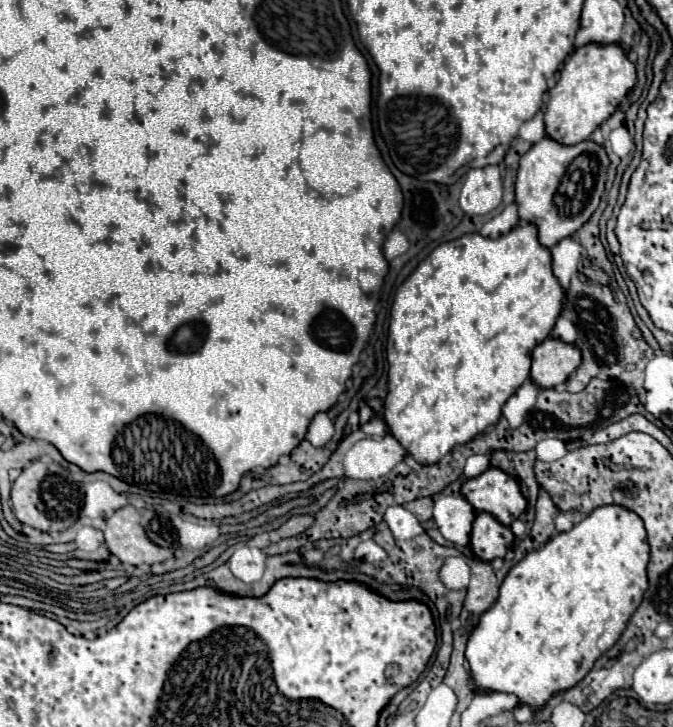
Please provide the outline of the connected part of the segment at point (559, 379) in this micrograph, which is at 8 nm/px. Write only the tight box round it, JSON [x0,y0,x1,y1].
[531,339,581,387]

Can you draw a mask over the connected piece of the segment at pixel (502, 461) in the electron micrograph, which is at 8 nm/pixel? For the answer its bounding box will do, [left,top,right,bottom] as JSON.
[491,451,511,471]

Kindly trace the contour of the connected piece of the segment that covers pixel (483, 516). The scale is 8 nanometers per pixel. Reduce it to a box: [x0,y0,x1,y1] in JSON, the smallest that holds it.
[471,513,515,561]

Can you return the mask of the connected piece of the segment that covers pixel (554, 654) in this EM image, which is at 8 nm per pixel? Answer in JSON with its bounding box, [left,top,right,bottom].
[465,505,649,707]

